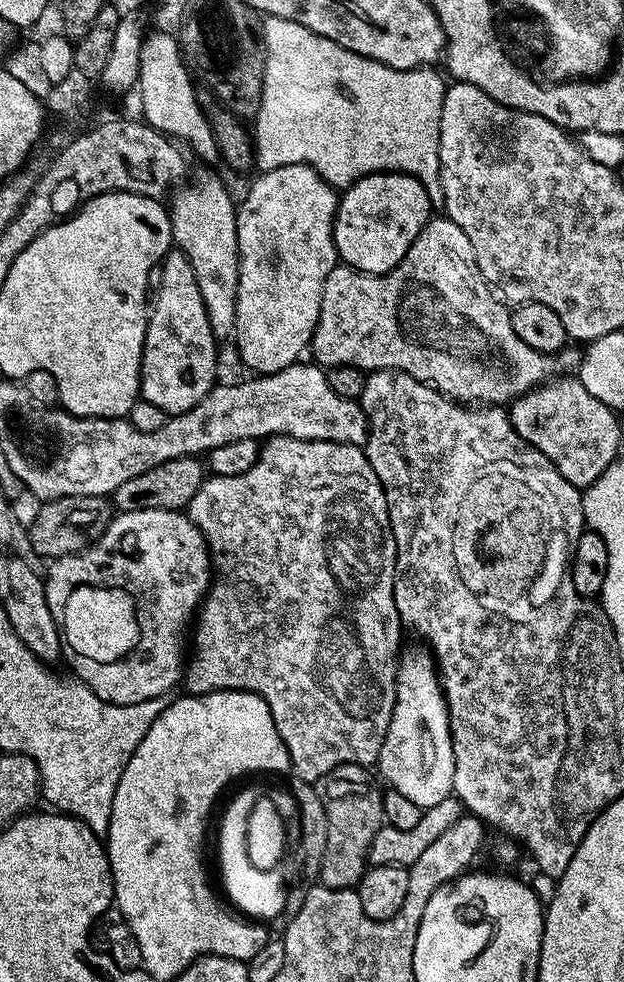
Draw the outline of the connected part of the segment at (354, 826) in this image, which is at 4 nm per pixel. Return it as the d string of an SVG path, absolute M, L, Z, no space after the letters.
M339 764L314 782L318 798L322 798L322 806L326 810L326 854L322 854L318 877L323 887L355 889L370 867L368 851L374 842L374 834L378 834L386 821L384 792L368 772L371 771L362 764Z

